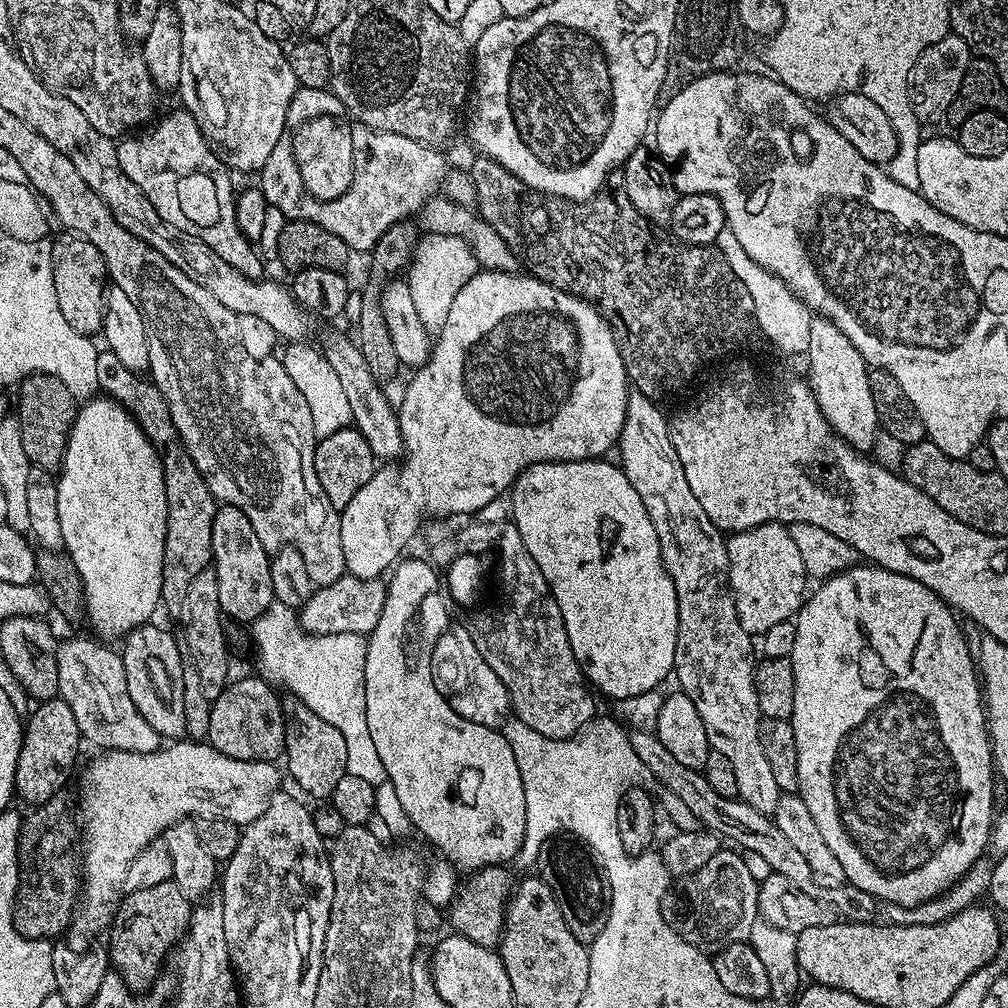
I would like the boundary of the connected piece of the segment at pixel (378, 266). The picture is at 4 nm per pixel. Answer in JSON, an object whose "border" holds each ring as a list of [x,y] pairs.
{"border":[[[411,219],[402,220],[394,226],[390,226],[390,230],[386,230],[382,234],[382,238],[370,253],[372,280],[376,284],[368,284],[364,288],[364,297],[360,300],[360,313],[356,316],[354,339],[360,348],[362,358],[366,358],[366,366],[370,366],[370,374],[374,374],[374,378],[378,382],[394,379],[396,371],[401,371],[402,368],[398,354],[394,351],[389,330],[386,327],[386,318],[382,318],[381,286],[387,284],[390,278],[399,277],[407,269],[412,259],[412,251],[416,248],[417,239],[417,225]]]}

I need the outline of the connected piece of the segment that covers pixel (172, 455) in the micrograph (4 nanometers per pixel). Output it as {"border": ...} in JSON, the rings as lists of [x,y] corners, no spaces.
{"border":[[[101,351],[97,355],[98,386],[107,399],[116,400],[138,422],[142,434],[160,453],[164,481],[166,482],[166,542],[164,543],[164,565],[162,566],[162,600],[165,605],[175,605],[186,594],[186,586],[194,582],[194,574],[212,562],[212,531],[218,501],[206,486],[198,466],[180,441],[174,418],[170,418],[170,406],[162,398],[162,390],[153,384],[147,375],[128,370],[113,352]]]}

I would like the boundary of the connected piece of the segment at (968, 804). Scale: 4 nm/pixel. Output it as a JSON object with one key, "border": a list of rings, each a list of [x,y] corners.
{"border":[[[857,566],[847,568],[845,572],[837,572],[836,575],[828,577],[819,585],[816,593],[809,595],[801,606],[799,612],[794,617],[796,633],[794,634],[794,650],[791,654],[791,662],[794,666],[794,710],[792,711],[791,726],[794,730],[794,742],[798,746],[798,795],[806,802],[810,815],[818,825],[818,830],[822,830],[822,838],[826,838],[826,846],[830,846],[831,852],[837,856],[838,862],[842,862],[842,870],[847,883],[853,884],[859,890],[864,890],[876,898],[877,901],[889,900],[892,904],[901,904],[904,908],[916,908],[919,904],[924,904],[927,900],[932,900],[935,896],[940,896],[944,891],[951,889],[960,883],[960,879],[967,872],[977,867],[981,863],[980,855],[986,852],[990,844],[992,834],[992,822],[994,819],[994,763],[992,755],[992,742],[988,739],[988,726],[986,723],[986,709],[982,699],[982,684],[978,679],[978,668],[974,663],[974,652],[970,649],[970,641],[967,640],[959,629],[956,621],[956,612],[949,608],[944,601],[937,598],[932,591],[922,582],[918,582],[909,576],[903,576],[897,572],[891,572],[885,568],[875,566]]]}

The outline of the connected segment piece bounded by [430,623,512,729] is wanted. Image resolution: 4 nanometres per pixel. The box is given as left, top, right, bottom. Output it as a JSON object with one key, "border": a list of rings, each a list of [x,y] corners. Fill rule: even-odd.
{"border":[[[453,623],[438,638],[432,651],[430,674],[438,694],[449,697],[452,709],[462,718],[495,729],[499,729],[509,719],[512,700],[506,686],[502,686],[502,678],[490,670],[486,658],[482,658],[478,650],[476,639],[465,625],[463,628],[462,625]]]}

